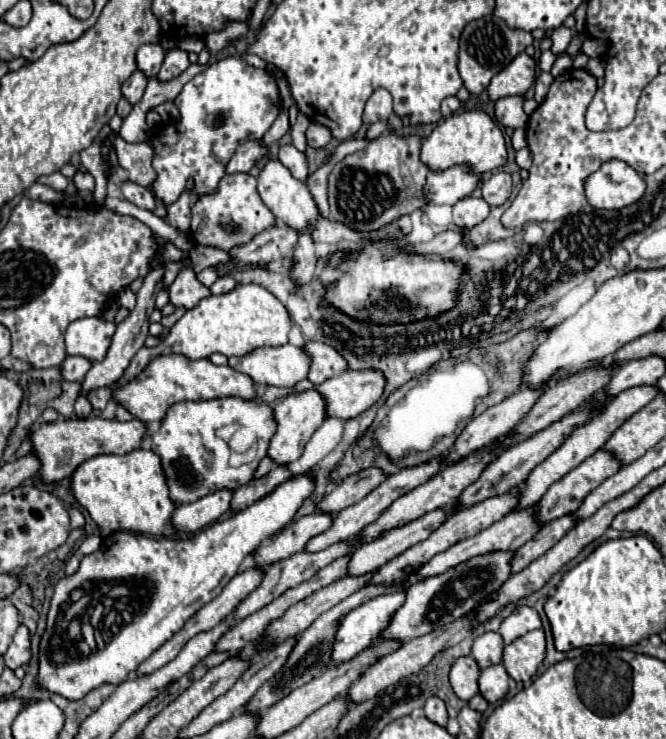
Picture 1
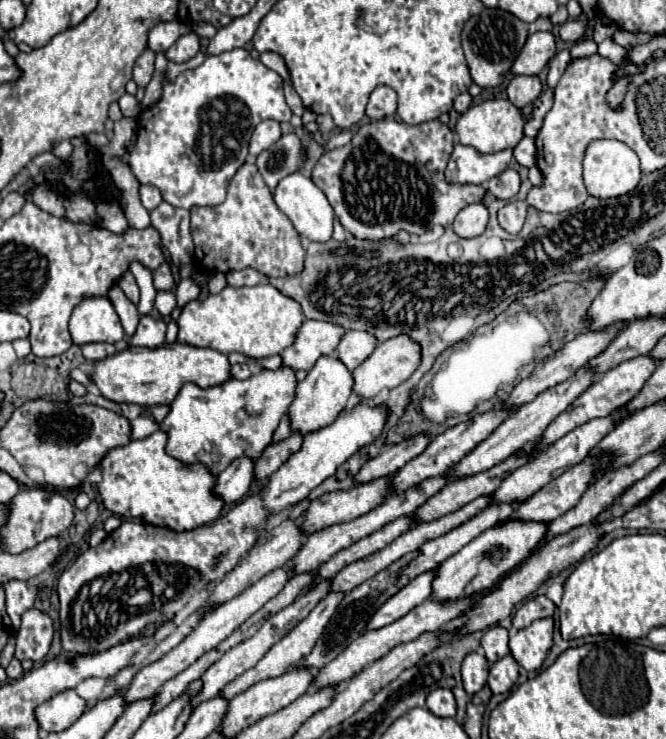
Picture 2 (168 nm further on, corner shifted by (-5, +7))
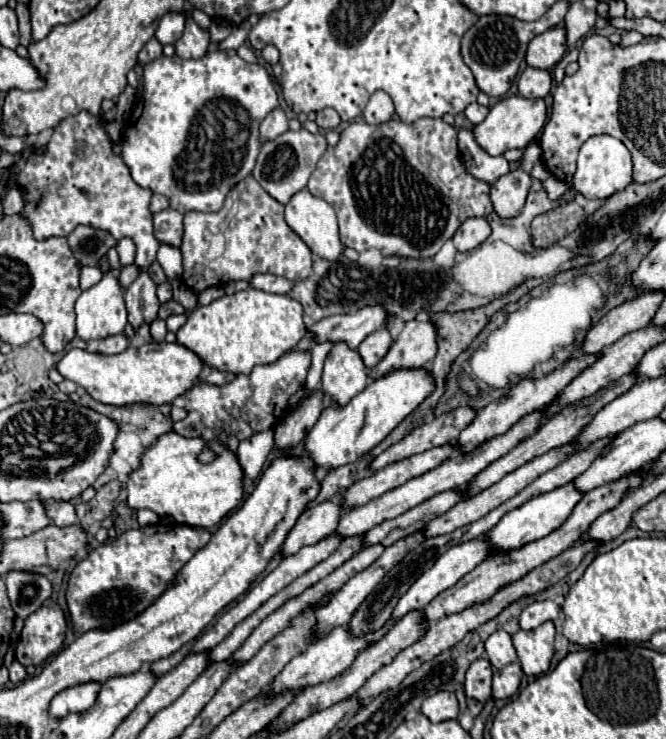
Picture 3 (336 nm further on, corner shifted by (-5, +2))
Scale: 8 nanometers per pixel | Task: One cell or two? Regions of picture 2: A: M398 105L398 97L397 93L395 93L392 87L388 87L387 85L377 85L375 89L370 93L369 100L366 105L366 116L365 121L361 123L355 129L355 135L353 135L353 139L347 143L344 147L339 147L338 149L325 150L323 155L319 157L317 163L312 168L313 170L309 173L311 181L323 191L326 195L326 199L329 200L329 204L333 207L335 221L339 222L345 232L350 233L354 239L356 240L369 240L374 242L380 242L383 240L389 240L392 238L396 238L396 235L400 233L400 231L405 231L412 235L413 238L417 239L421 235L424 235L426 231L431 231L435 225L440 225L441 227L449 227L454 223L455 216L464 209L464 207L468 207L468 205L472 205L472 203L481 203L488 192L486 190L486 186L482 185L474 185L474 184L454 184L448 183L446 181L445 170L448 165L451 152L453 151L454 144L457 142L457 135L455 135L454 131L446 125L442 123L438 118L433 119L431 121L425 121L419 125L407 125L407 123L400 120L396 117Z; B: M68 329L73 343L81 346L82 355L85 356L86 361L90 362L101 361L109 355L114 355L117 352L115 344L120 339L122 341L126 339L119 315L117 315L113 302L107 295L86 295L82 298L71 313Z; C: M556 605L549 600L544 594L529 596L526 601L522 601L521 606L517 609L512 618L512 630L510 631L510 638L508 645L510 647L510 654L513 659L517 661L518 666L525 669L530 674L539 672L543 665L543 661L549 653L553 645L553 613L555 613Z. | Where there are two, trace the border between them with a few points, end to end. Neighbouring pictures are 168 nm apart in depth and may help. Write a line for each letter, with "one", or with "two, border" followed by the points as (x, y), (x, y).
A: two, border (395, 117), (392, 115), (376, 120), (366, 120)
B: two, border (114, 344), (98, 341), (87, 342), (81, 346)
C: two, border (551, 617), (536, 618), (523, 628), (513, 629)

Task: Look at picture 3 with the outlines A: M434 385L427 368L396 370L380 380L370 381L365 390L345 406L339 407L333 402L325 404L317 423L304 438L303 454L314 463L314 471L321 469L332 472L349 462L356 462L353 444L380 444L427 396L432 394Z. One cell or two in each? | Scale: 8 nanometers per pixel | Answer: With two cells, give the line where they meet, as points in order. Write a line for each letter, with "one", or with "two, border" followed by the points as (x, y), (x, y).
A: one

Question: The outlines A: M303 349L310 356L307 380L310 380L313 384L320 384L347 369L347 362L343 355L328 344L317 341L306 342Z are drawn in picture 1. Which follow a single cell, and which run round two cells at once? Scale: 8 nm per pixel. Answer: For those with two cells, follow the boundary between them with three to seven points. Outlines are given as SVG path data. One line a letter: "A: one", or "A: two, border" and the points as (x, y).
A: one

